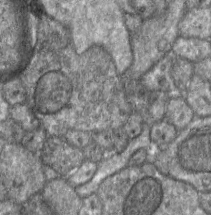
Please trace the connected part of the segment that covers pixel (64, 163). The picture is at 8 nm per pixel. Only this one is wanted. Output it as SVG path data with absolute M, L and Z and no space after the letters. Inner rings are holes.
M48 136L39 155L45 167L51 167L63 177L69 176L85 161L83 150L69 144L63 137Z

